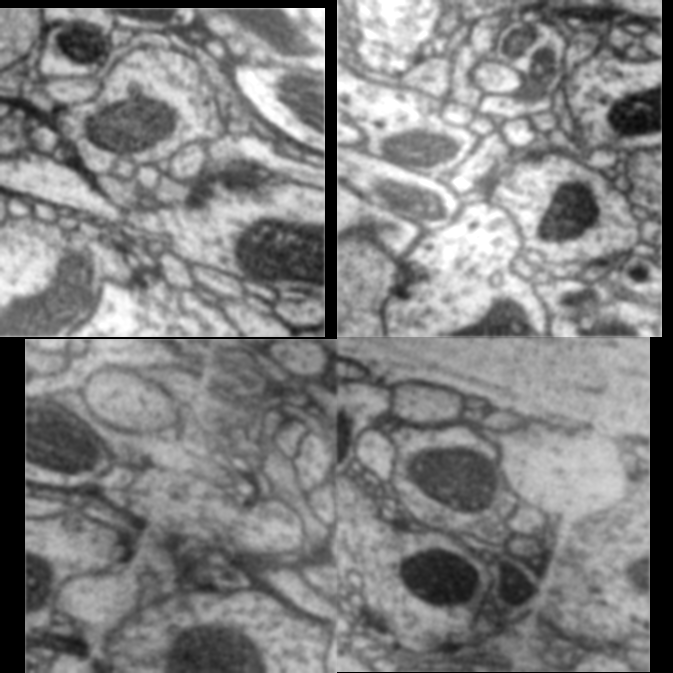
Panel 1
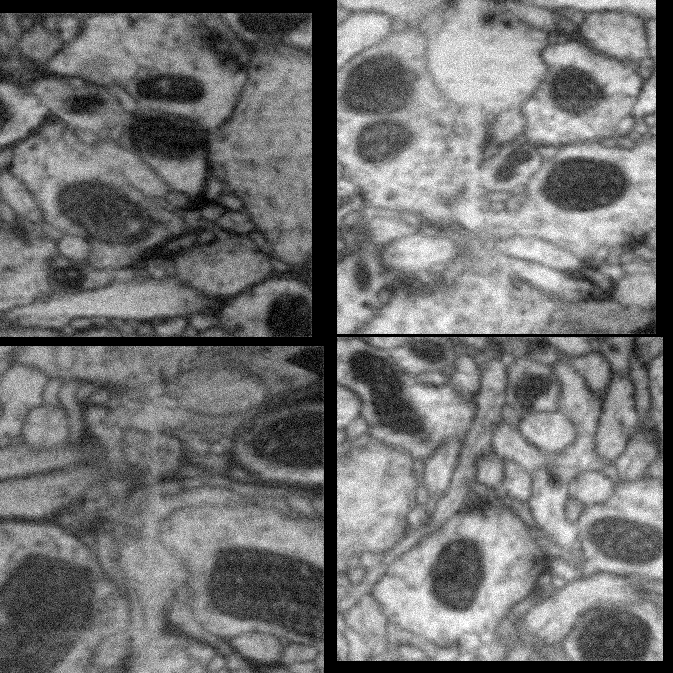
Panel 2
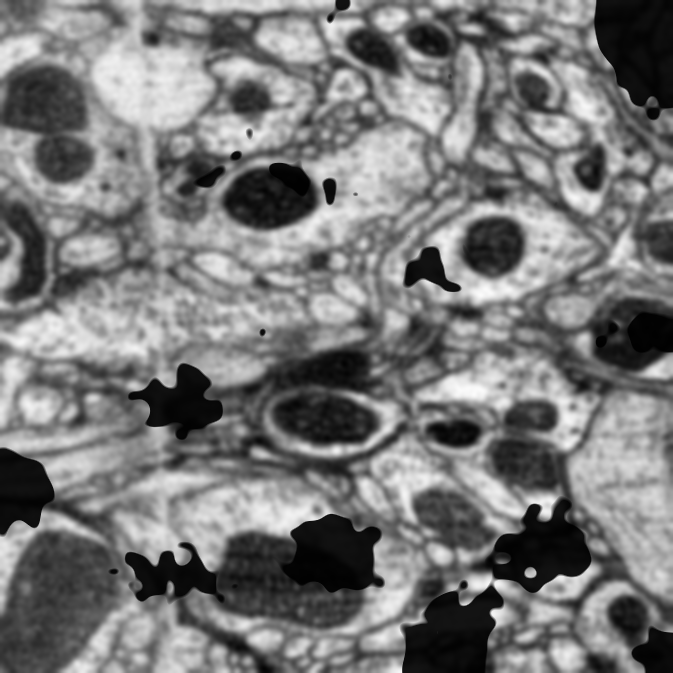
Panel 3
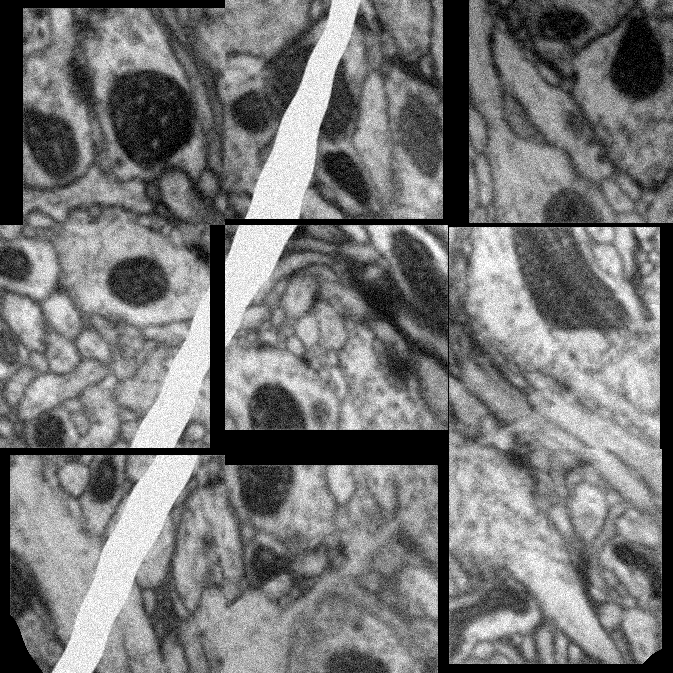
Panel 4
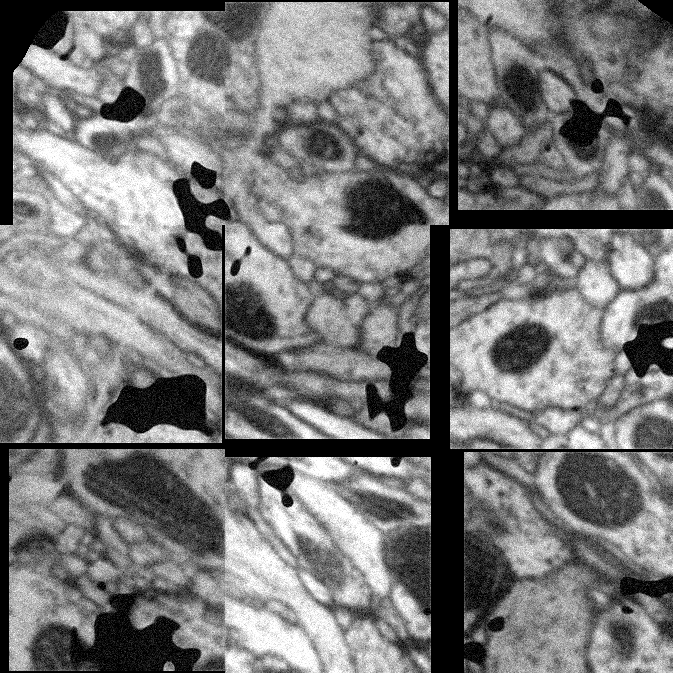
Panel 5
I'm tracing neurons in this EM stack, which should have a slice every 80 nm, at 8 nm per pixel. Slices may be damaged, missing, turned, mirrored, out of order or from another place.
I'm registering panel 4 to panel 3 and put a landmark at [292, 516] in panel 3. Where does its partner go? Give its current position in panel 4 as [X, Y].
[504, 294]

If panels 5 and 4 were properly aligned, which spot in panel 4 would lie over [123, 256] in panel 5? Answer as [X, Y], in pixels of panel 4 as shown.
[533, 455]

